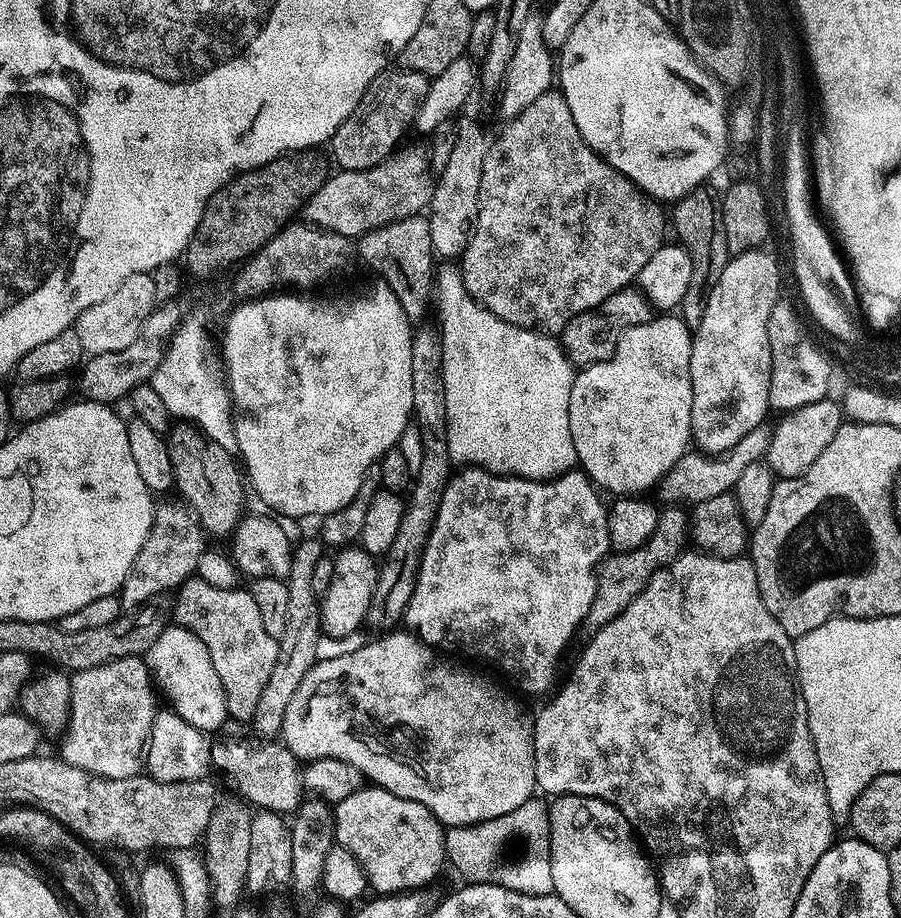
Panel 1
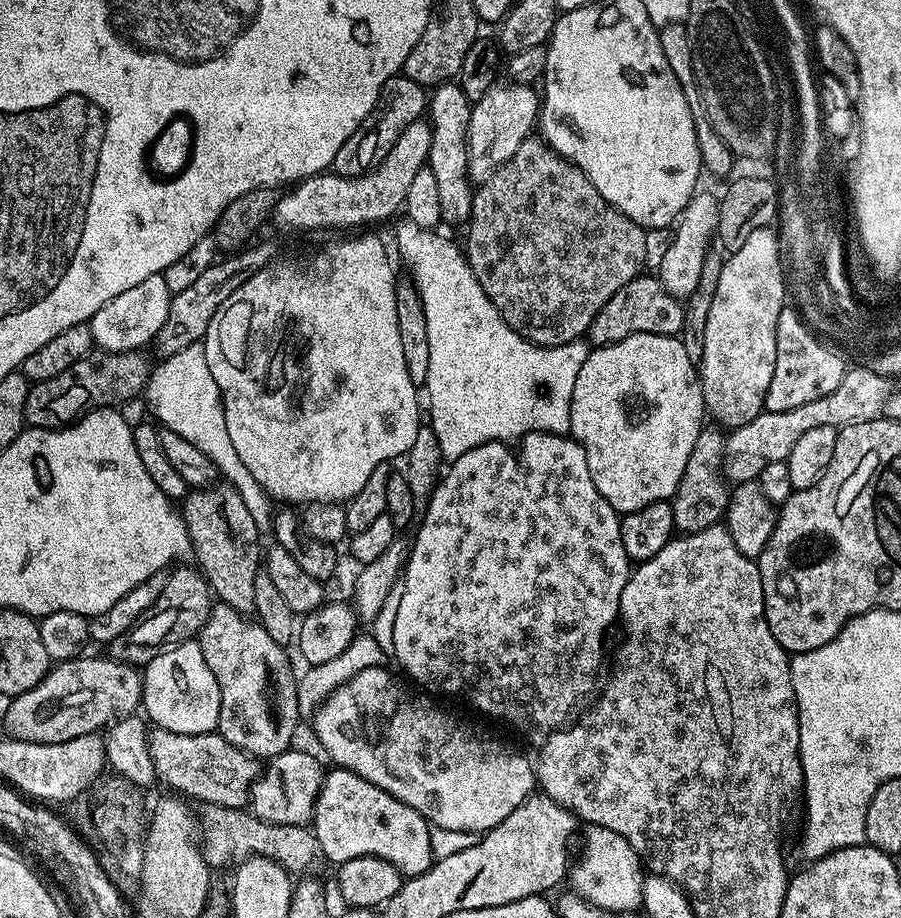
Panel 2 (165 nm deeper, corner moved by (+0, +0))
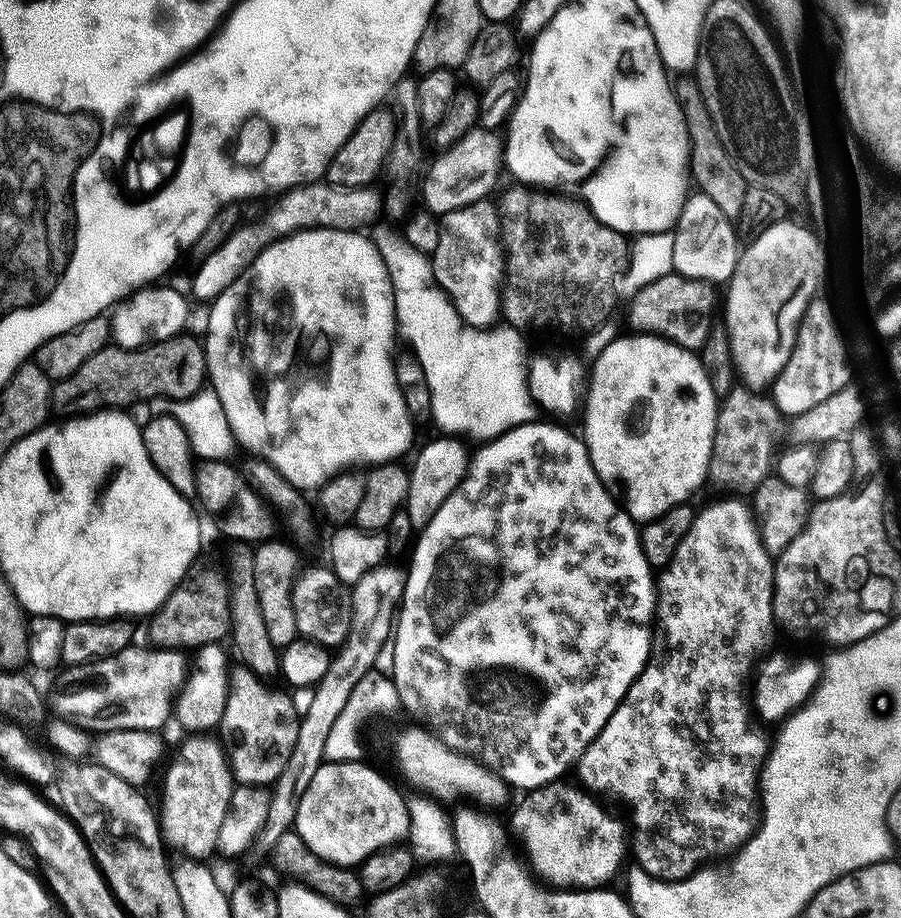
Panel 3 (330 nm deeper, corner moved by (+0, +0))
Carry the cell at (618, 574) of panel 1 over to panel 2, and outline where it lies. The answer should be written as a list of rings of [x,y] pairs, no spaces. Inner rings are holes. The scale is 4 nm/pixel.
[[[719,427],[701,428],[698,442],[694,442],[694,450],[690,450],[686,470],[682,470],[676,495],[670,501],[674,510],[674,526],[677,533],[701,532],[707,528],[717,527],[723,521],[724,514],[728,511],[730,495],[730,484],[723,469],[725,441],[725,433]]]

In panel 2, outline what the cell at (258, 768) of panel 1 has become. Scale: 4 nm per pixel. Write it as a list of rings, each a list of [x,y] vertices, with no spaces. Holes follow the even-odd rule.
[[[156,730],[150,736],[150,751],[155,775],[159,779],[161,776],[172,787],[169,789],[173,793],[227,808],[244,808],[249,803],[252,784],[262,771],[257,757],[249,756],[238,750],[238,746],[226,742],[219,731],[174,734]]]

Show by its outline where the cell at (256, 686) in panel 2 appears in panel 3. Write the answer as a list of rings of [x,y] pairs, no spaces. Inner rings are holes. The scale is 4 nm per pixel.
[[[239,667],[234,683],[228,689],[228,701],[224,707],[219,727],[232,739],[230,763],[232,775],[244,786],[271,786],[286,770],[290,754],[294,754],[298,742],[300,716],[290,697],[274,692],[264,686],[265,681]]]

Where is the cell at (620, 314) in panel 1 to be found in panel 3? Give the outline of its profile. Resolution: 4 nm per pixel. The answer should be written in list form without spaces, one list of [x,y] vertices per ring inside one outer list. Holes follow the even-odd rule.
[[[673,270],[667,276],[650,282],[642,290],[631,293],[632,305],[628,308],[628,324],[633,333],[660,336],[683,348],[700,350],[708,341],[708,333],[714,327],[712,311],[717,311],[717,289],[707,280],[695,280],[681,276]]]

